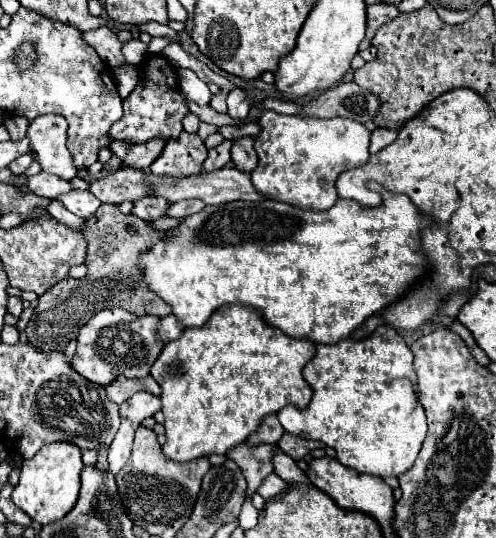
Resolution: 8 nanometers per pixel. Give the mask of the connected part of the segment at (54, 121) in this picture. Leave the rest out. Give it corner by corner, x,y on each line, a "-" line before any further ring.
42,115
30,123
26,137
30,139
30,151
38,159
42,171
70,181
78,171
66,149
66,129
64,117

